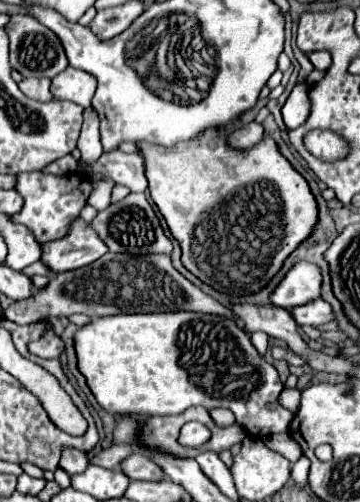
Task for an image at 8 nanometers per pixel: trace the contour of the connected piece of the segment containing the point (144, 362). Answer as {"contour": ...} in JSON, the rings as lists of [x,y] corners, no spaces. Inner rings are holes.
{"contour":[[[204,313],[98,317],[74,333],[74,351],[92,395],[112,415],[178,415],[196,405],[226,407],[258,439],[288,433],[294,417],[278,401],[284,389],[278,371],[256,353],[250,335],[226,317]]]}

